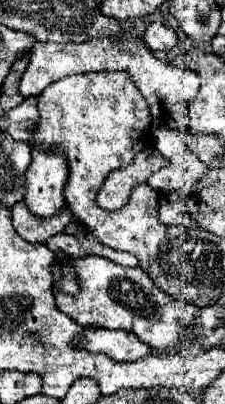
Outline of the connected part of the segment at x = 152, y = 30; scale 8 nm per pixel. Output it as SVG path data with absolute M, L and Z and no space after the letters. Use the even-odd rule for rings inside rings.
M152 22L148 24L146 32L144 32L144 42L152 52L160 52L160 50L172 50L178 42L178 36L172 28L168 28L162 22Z

